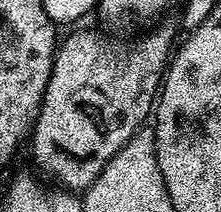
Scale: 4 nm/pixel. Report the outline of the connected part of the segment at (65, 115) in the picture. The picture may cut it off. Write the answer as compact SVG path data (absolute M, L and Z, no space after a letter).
M169 23L129 44L112 43L107 36L97 31L73 31L66 39L64 36L60 40L57 54L53 56L53 68L43 93L41 112L37 114L31 132L33 159L38 167L36 170L42 176L53 174L52 182L58 188L70 193L88 192L89 186L105 168L107 161L111 161L111 157L115 157L115 153L119 153L127 141L131 141L140 127L146 126L148 119L145 118L148 115L150 118L154 110L163 76L174 51L173 27Z

